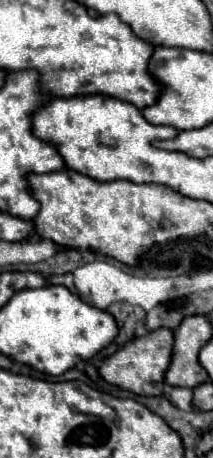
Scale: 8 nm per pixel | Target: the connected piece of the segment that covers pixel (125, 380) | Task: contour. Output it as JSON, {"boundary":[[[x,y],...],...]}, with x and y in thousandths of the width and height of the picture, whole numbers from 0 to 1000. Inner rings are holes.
{"boundary":[[[737,716],[681,734],[606,742],[577,760],[559,760],[531,777],[493,782],[465,817],[493,834],[540,838],[559,847],[587,847],[624,860],[671,865],[756,865],[775,847],[775,808],[803,786],[803,760],[812,760],[812,725],[793,716]]]}

